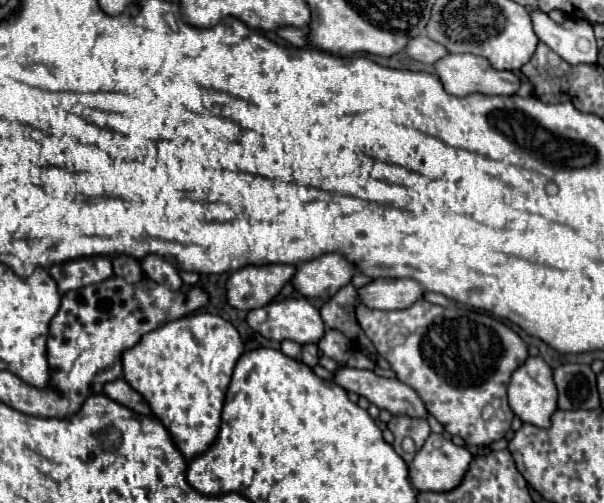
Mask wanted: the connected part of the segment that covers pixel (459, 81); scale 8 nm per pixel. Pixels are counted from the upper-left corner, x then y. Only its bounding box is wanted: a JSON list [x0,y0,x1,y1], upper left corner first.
[433,53,521,97]

